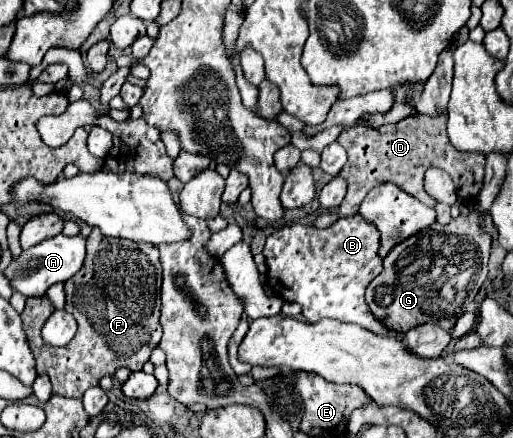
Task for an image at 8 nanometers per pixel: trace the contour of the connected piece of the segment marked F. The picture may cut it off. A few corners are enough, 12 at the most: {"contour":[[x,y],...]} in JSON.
{"contour":[[87,237],[65,281],[77,335],[41,339],[47,297],[21,313],[35,369],[83,397],[159,345],[155,245]]}

